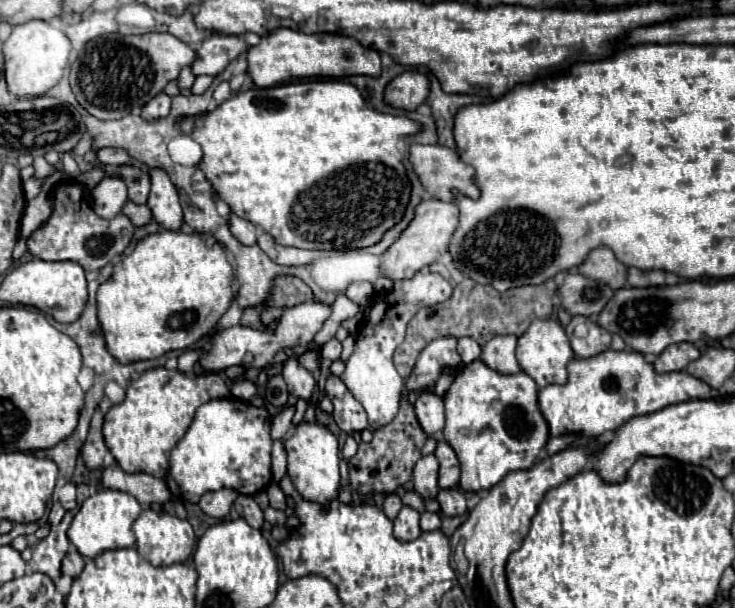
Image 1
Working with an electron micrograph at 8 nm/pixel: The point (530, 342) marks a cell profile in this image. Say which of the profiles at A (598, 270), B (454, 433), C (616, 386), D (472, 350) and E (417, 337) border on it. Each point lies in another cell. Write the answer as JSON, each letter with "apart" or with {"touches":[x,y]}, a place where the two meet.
{"A":"apart","B":{"touches":[531,377]},"C":{"touches":[566,377]},"D":"apart","E":{"touches":[532,321]}}

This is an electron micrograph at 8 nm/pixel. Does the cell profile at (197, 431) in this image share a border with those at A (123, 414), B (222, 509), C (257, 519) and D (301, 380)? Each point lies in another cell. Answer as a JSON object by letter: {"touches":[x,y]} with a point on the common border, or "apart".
{"A":{"touches":[187,430]},"B":{"touches":[218,489]},"C":{"touches":[247,494]},"D":"apart"}

